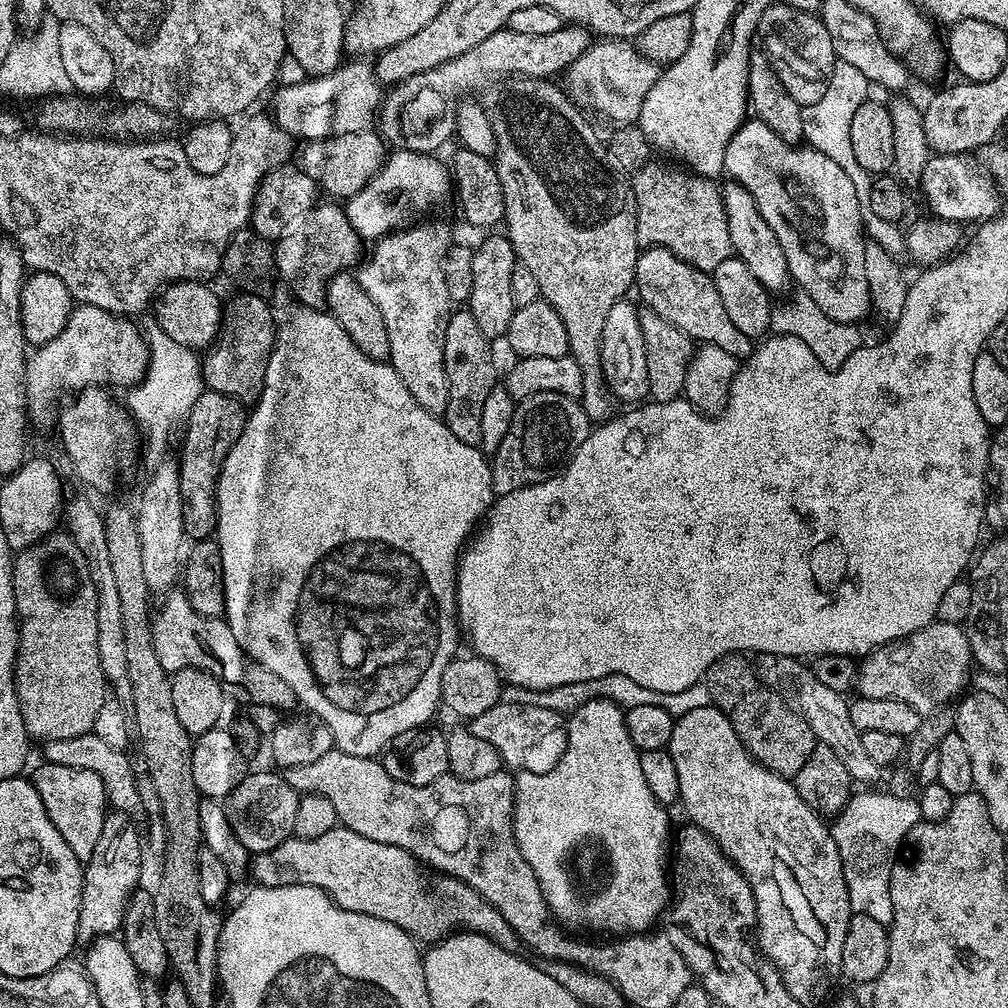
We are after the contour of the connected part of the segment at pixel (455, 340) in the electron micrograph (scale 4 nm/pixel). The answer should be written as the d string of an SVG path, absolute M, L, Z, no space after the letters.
M456 310L449 315L444 339L444 365L450 398L442 419L450 434L467 444L479 445L482 438L482 406L490 390L498 384L492 344L493 341L482 334L478 322L474 322L472 312Z

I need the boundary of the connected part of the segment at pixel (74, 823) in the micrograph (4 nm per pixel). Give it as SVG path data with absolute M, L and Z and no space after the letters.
M47 762L41 765L36 773L31 773L30 779L42 798L42 806L46 806L50 822L58 826L58 834L66 838L66 846L70 846L70 850L74 850L74 854L86 862L94 854L94 846L98 846L104 818L110 808L102 778L98 778L94 770L74 770L74 766Z

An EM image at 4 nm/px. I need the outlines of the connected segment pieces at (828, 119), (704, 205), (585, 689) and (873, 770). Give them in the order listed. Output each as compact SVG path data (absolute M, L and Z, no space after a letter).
M838 66L828 77L827 84L823 85L817 99L805 103L800 109L802 114L802 130L807 147L826 154L837 166L846 170L850 182L854 182L854 194L858 194L861 212L870 213L870 186L872 185L873 173L862 170L854 158L854 146L850 146L850 122L854 122L854 114L858 106L862 106L869 99L870 82L862 70L854 70L847 66Z
M649 162L642 170L635 172L630 180L632 194L636 197L636 233L641 245L668 248L679 260L710 274L718 262L726 262L726 258L733 255L721 189L715 179L697 176L680 166L667 168L664 164L656 163Z
M610 674L606 678L598 678L590 682L570 682L570 686L558 686L545 692L531 692L525 688L512 688L511 703L525 704L526 706L542 706L542 710L571 714L578 706L591 700L609 700L627 710L634 706L662 706L675 718L682 714L690 714L690 710L698 710L702 706L712 703L710 690L705 684L698 683L686 690L678 690L678 694L658 694L658 690L646 690L646 686L638 686L634 678L626 678L626 674Z
M761 655L755 661L754 667L756 675L763 684L767 684L769 688L779 692L785 700L795 705L805 722L814 730L817 741L830 746L830 750L834 750L834 754L842 758L842 766L846 766L846 770L857 785L872 786L879 776L881 779L882 770L874 762L870 762L866 749L862 747L860 732L854 726L854 722L850 722L849 701L845 693L830 690L826 682L818 682L811 667L795 656Z

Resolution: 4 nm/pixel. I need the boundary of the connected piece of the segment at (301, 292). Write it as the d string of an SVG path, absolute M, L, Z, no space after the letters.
M336 202L328 203L332 204L317 203L316 207L311 208L306 214L298 230L286 234L274 244L279 279L282 278L288 283L289 290L300 299L297 301L305 308L323 309L326 304L324 298L326 286L330 278L351 269L353 267L351 264L355 265L361 259L360 235L354 230L354 226L350 226L343 207Z

